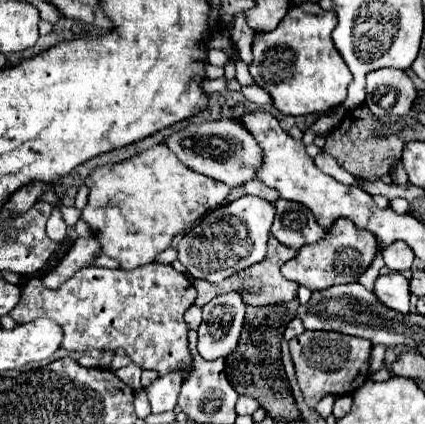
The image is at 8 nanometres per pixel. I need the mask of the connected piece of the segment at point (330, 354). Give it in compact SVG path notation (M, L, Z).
M315 330L303 332L301 336L289 340L289 348L297 372L297 382L309 408L315 408L325 394L351 394L369 378L371 342L365 338L347 336L341 332Z

